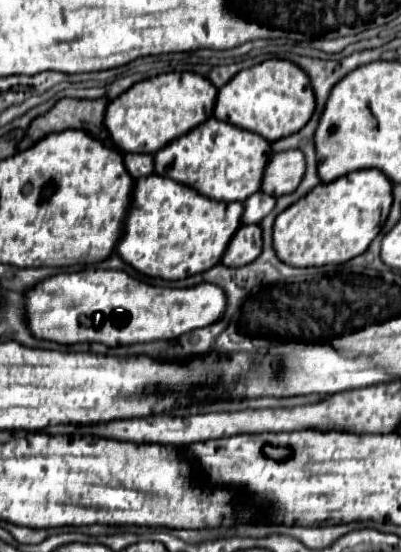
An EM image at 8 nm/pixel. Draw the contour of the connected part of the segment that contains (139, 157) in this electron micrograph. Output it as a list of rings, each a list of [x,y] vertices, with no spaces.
[[[124,154],[124,164],[134,180],[138,180],[142,176],[150,176],[154,172],[152,154]]]

